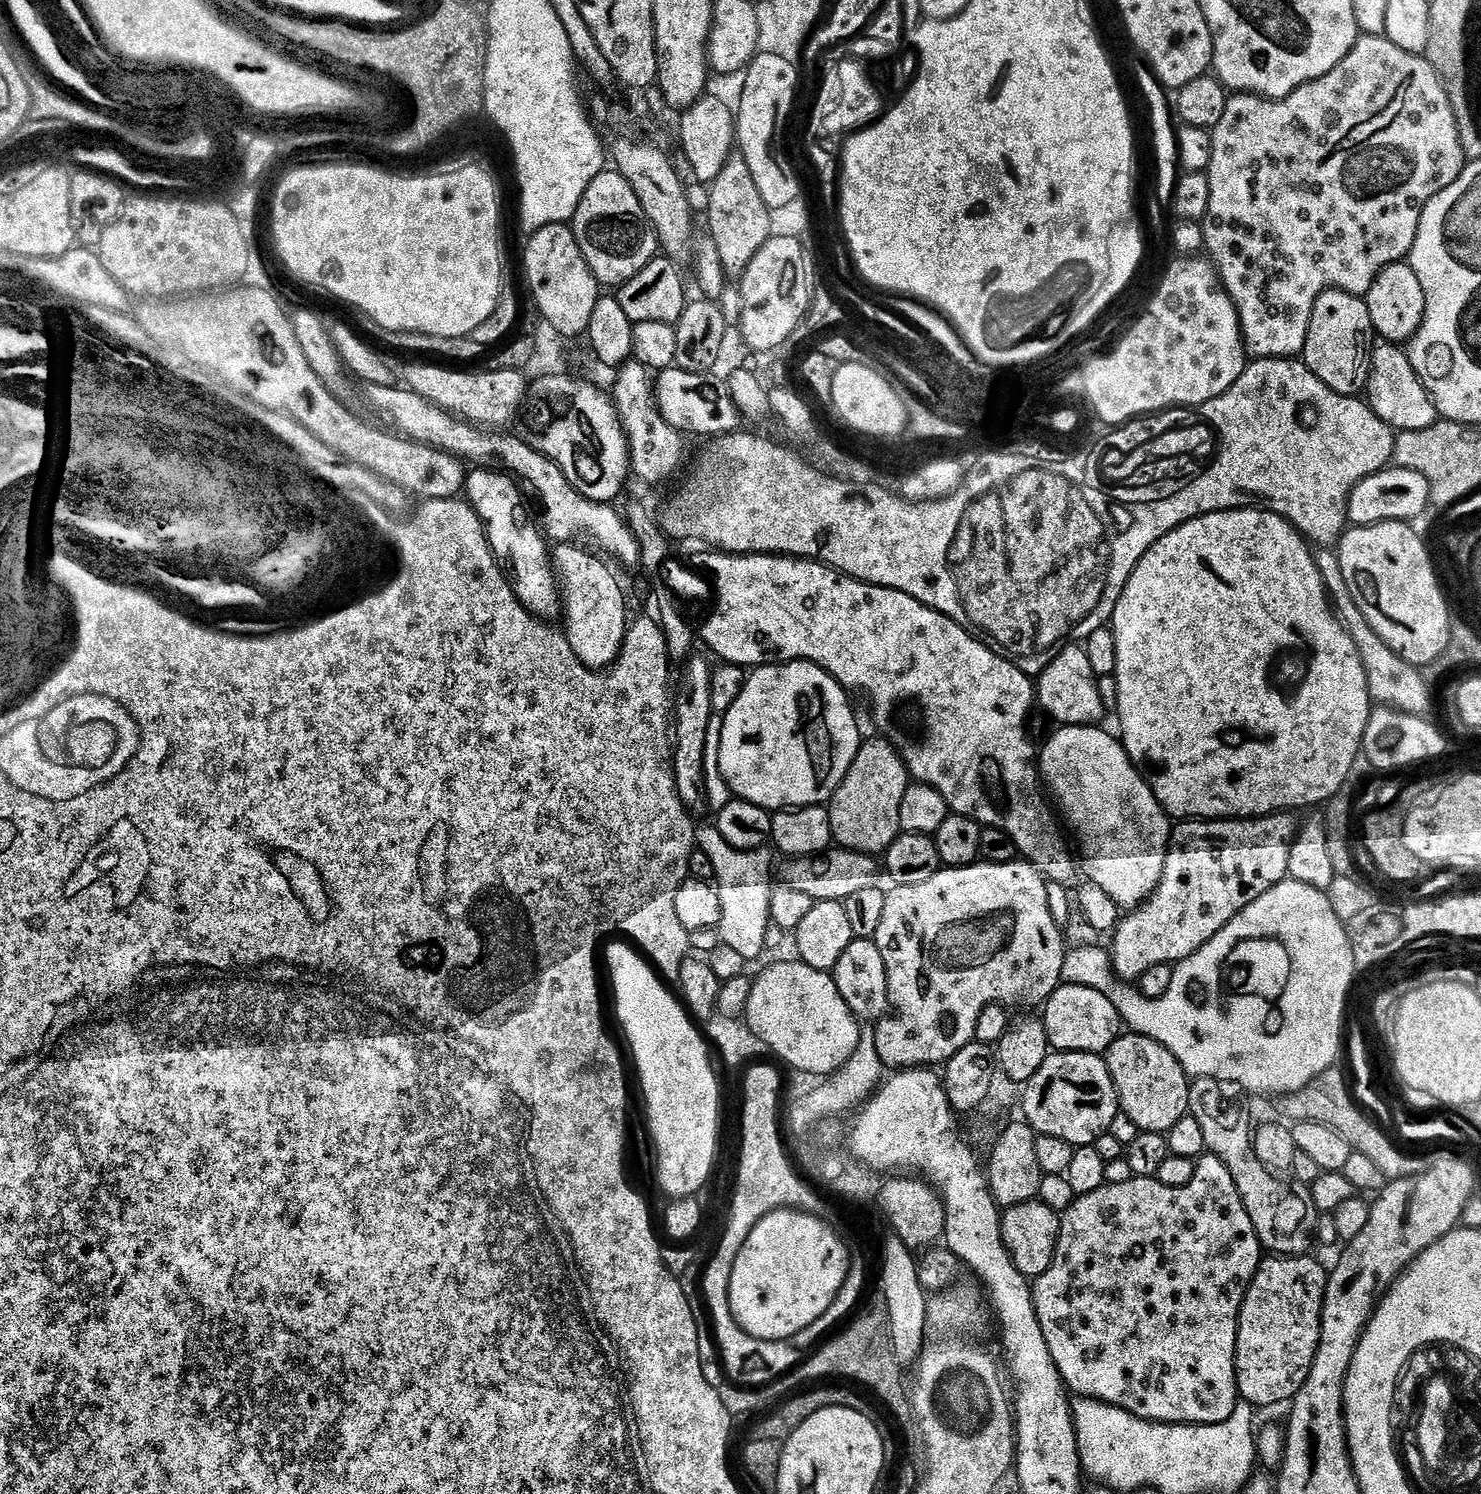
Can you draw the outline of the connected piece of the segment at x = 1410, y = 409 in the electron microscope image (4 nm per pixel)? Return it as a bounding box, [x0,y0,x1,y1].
[1366,342,1438,433]

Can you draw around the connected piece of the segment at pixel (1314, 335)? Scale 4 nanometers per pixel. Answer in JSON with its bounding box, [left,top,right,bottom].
[1302,288,1372,396]

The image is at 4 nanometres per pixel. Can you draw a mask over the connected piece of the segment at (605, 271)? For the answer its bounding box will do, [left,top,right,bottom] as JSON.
[570,170,658,286]

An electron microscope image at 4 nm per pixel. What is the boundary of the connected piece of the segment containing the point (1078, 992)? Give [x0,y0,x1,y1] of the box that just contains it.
[1042,983,1122,1053]

